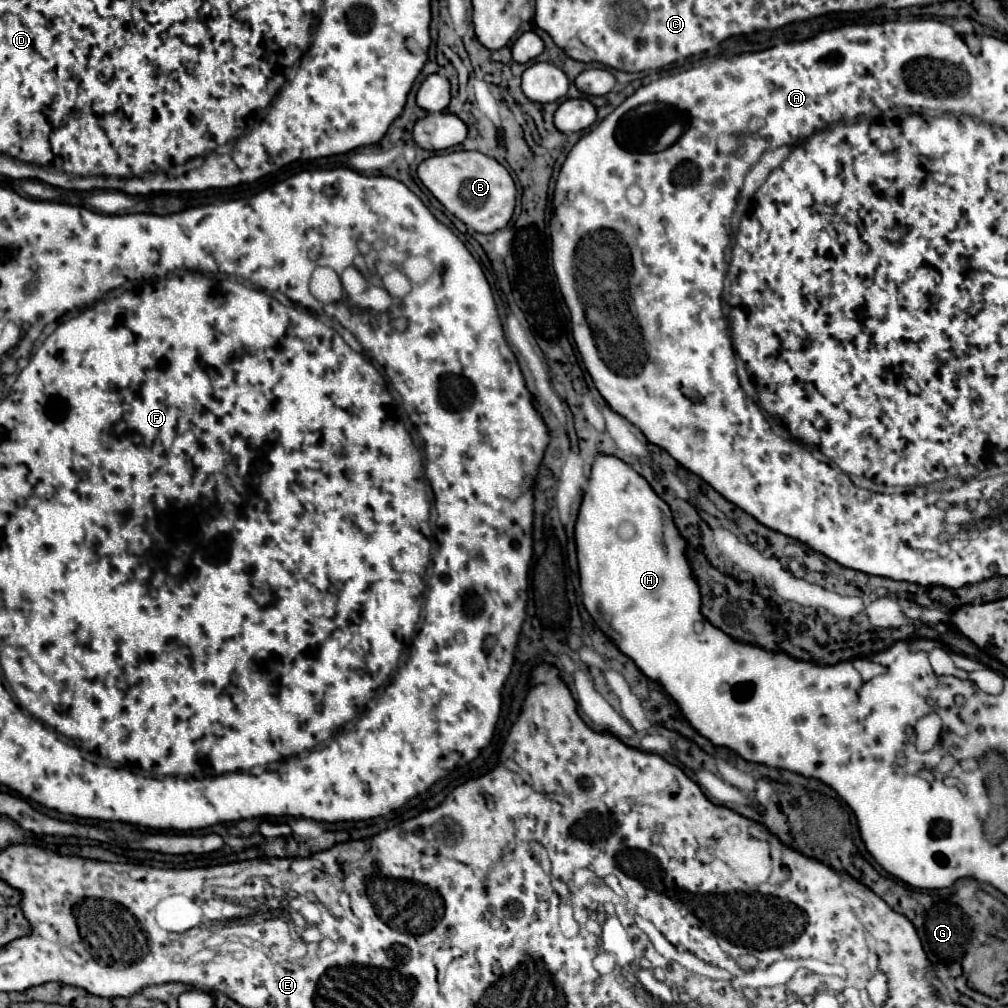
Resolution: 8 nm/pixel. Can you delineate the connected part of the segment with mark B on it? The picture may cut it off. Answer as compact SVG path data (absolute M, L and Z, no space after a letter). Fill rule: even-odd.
M452 151L428 157L420 163L418 177L452 215L478 233L494 233L506 227L514 213L516 187L510 173L496 159L479 151Z

